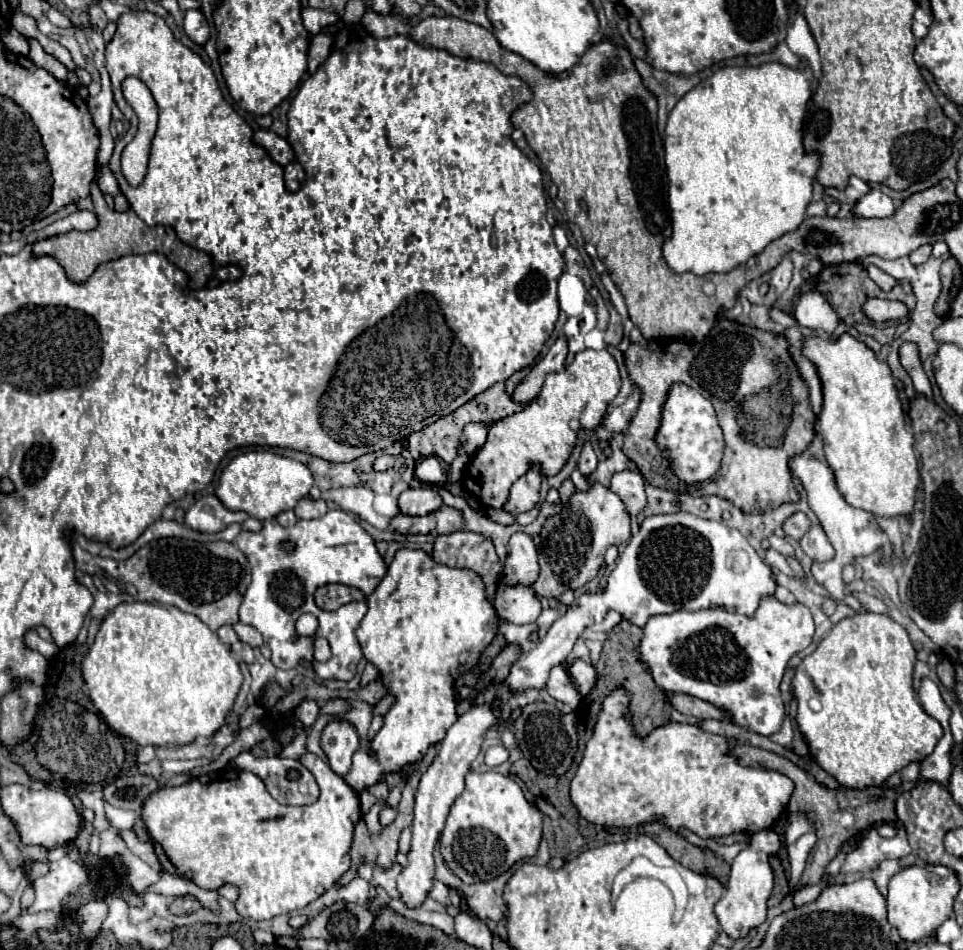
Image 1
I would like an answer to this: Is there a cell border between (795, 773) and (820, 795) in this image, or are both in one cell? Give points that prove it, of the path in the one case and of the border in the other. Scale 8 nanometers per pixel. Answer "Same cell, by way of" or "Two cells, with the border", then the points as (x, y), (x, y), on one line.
Same cell, by way of (808, 786)

